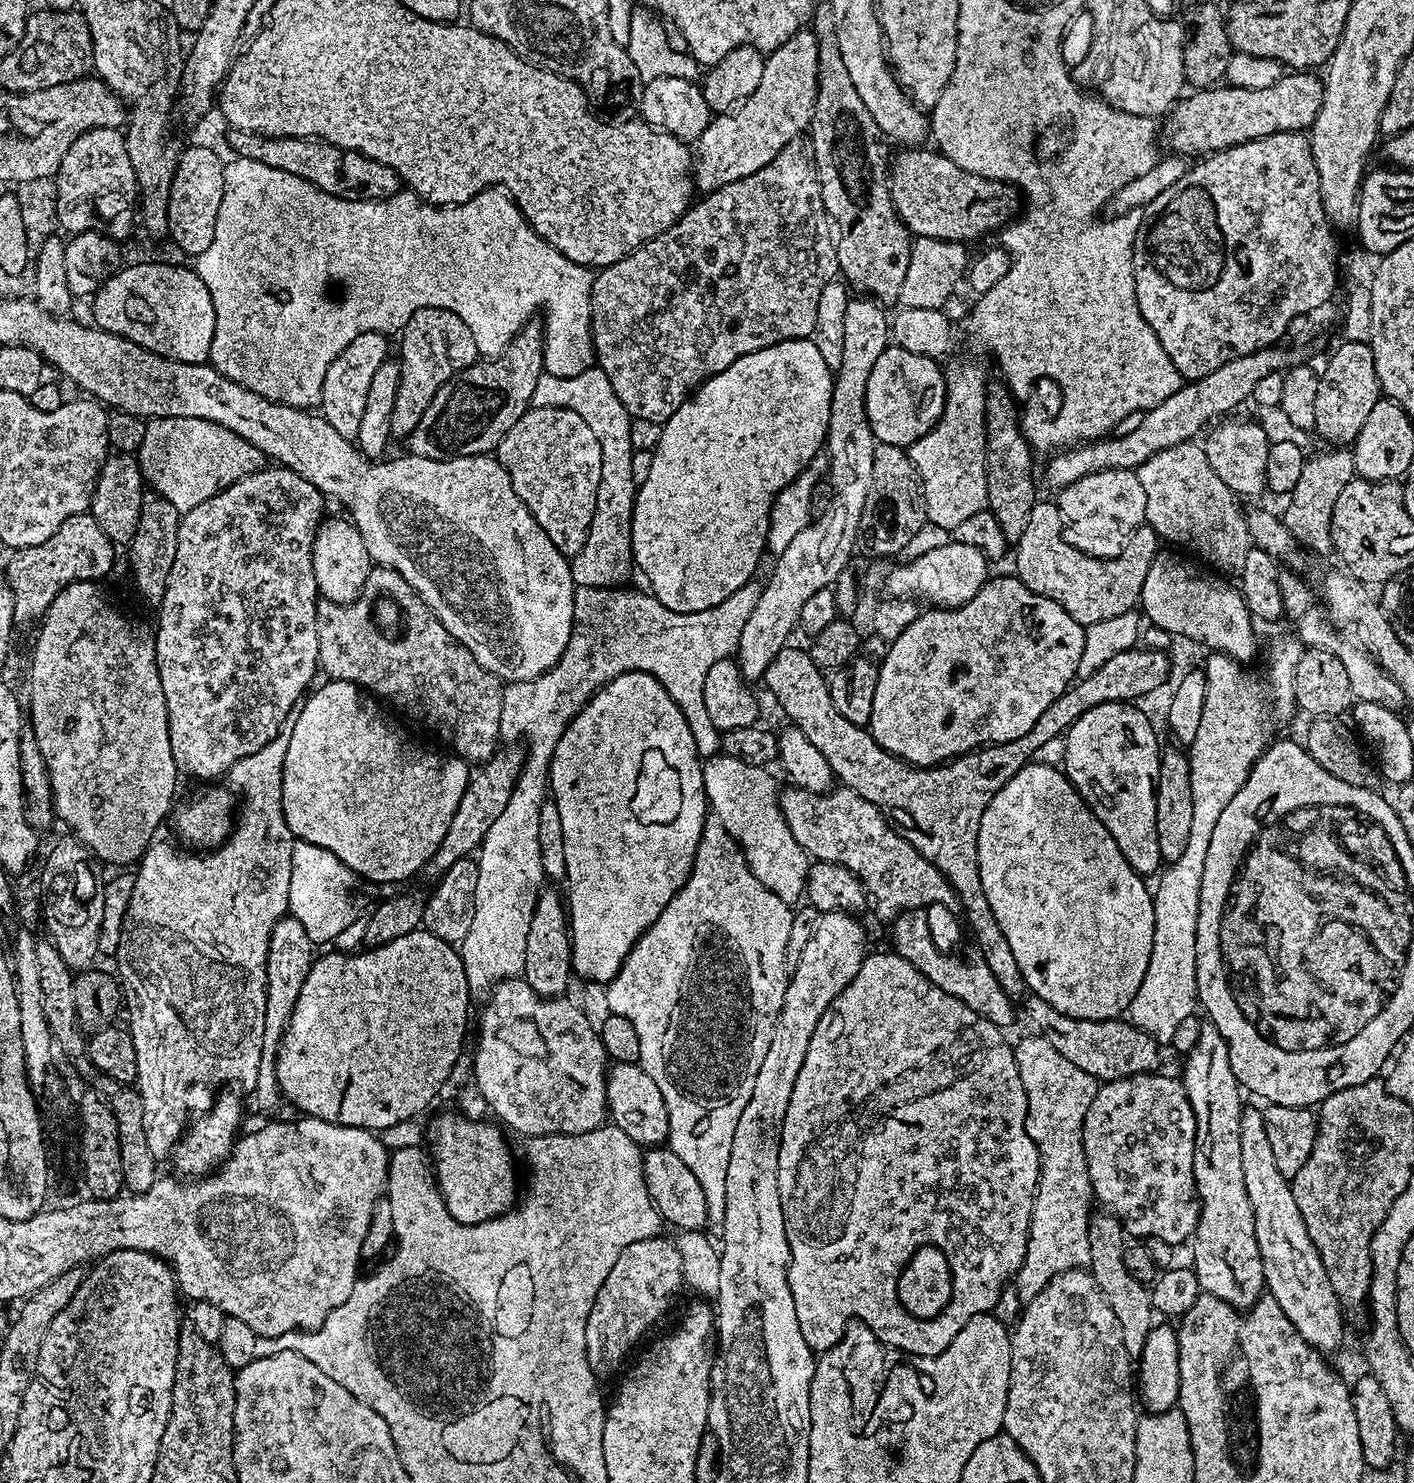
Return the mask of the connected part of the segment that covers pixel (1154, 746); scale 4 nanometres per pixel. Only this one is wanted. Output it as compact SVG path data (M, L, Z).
M1132 702L1094 706L1073 722L1064 736L1064 775L1113 835L1126 862L1145 878L1162 868L1155 822L1156 779L1162 751L1159 742L1146 716Z

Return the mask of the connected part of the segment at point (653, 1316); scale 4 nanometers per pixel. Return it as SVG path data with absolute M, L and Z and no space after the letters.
M671 1239L636 1240L622 1250L596 1295L591 1327L600 1335L608 1356L624 1356L644 1336L644 1331L668 1308L668 1299L682 1288L679 1254Z

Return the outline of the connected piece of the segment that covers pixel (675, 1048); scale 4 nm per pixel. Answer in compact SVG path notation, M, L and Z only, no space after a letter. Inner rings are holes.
M705 819L687 882L628 951L619 974L606 988L607 1011L628 1018L637 1030L638 1063L654 1078L654 1086L662 1092L666 1106L667 1147L698 1178L708 1211L706 1228L716 1238L724 1235L726 1166L730 1166L734 1130L754 1092L754 1078L758 1078L758 1066L770 1048L786 994L790 975L786 946L793 915L789 905L781 903L754 878L740 847L726 834L722 822Z

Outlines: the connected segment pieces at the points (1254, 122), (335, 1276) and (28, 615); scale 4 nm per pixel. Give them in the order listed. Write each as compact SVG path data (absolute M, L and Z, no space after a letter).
M1296 70L1281 76L1274 86L1266 86L1266 90L1213 86L1191 94L1193 96L1185 95L1167 117L1168 144L1172 147L1169 149L1185 158L1220 152L1236 144L1266 138L1275 132L1304 132L1311 129L1322 106L1324 82L1319 75L1316 77L1316 74Z
M313 1116L296 1119L300 1120L292 1120L289 1124L268 1124L249 1136L241 1135L235 1141L232 1151L219 1165L220 1172L206 1177L205 1180L192 1180L189 1184L182 1184L160 1178L150 1191L152 1197L156 1195L152 1200L152 1216L156 1219L157 1230L160 1231L160 1241L157 1242L155 1251L166 1258L173 1276L176 1277L177 1289L180 1289L183 1295L185 1292L189 1301L214 1302L214 1306L221 1308L225 1316L233 1316L246 1322L246 1326L250 1326L250 1330L254 1330L257 1337L281 1336L287 1332L321 1328L329 1314L347 1302L361 1271L359 1268L362 1264L363 1239L371 1226L375 1203L384 1198L388 1190L390 1150L375 1131L367 1128L347 1128Z
M79 512L66 518L46 542L29 548L17 548L8 560L6 579L14 598L14 625L22 626L31 620L39 621L50 602L67 584L75 580L103 581L103 576L116 560L117 545L113 544L88 512Z

